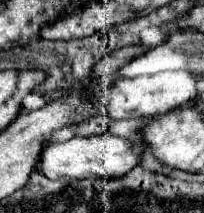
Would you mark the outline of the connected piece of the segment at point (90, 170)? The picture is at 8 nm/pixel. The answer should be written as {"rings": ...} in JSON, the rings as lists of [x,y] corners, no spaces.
{"rings":[[[74,136],[68,142],[58,142],[58,144],[46,144],[44,152],[40,152],[40,164],[36,164],[36,170],[44,174],[50,180],[56,178],[118,178],[124,176],[130,168],[134,168],[140,162],[142,146],[132,150],[130,142],[124,138],[116,136],[90,136],[90,138],[80,138]]]}

